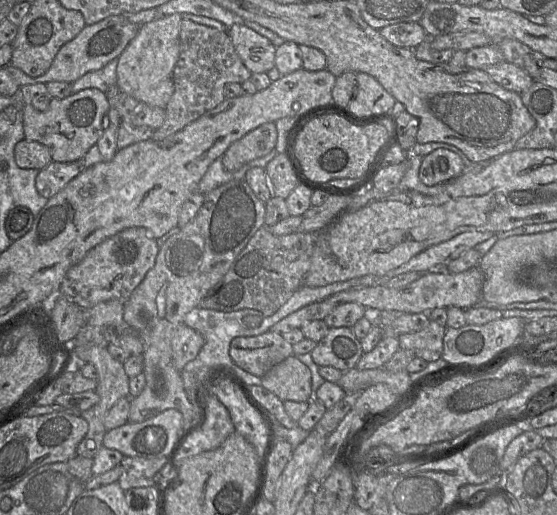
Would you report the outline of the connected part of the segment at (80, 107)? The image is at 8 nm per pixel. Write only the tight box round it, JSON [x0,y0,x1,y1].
[22,88,109,162]

